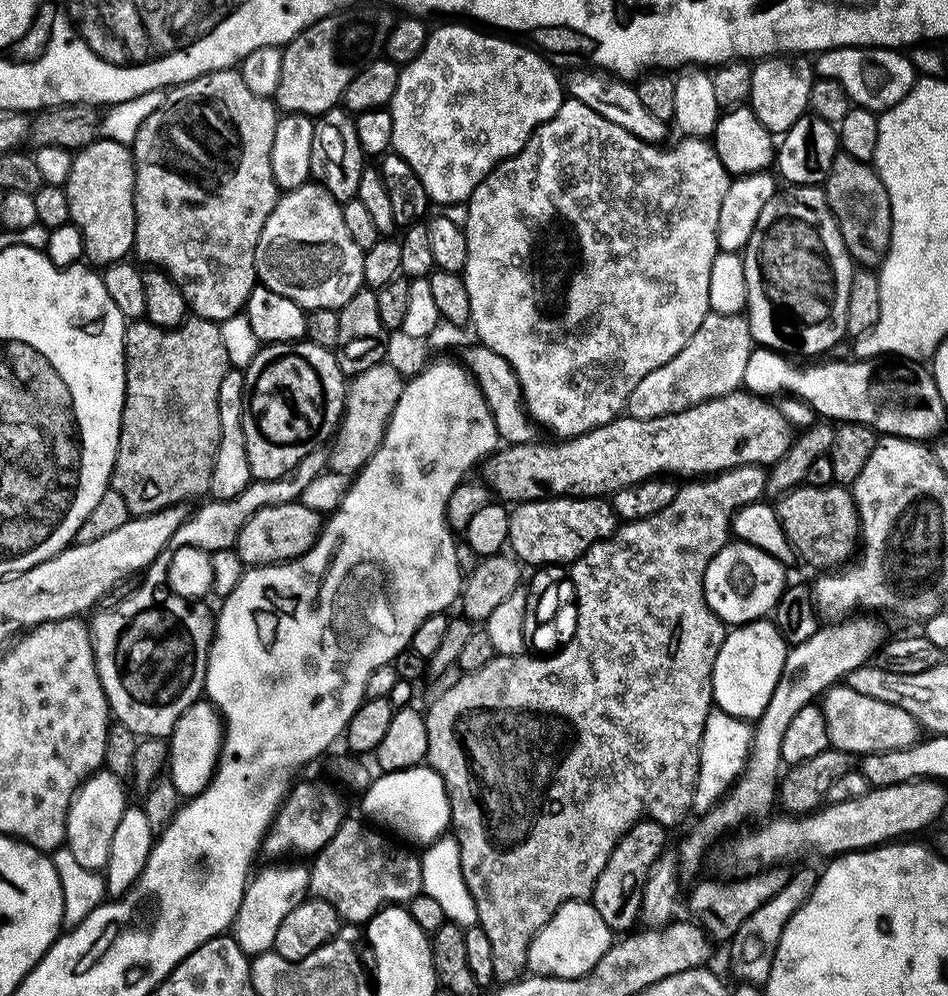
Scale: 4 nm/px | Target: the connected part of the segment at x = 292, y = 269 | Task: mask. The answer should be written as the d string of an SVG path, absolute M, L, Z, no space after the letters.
M309 182L297 188L285 191L283 195L277 199L270 218L266 218L266 226L262 226L262 234L258 238L258 246L254 254L257 281L259 281L263 287L274 290L274 294L282 294L286 298L290 298L295 304L299 304L300 307L305 310L314 308L334 308L338 310L342 306L346 306L346 302L350 302L350 298L354 298L354 294L365 287L364 271L362 270L363 261L364 249L358 246L358 242L354 242L354 238L350 238L350 230L346 228L346 218L344 217L344 209L341 201L335 200L321 184L315 182Z

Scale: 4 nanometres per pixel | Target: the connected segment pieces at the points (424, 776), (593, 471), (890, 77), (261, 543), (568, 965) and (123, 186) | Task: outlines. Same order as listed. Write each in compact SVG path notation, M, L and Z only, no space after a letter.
M416 765L402 771L381 773L369 783L363 791L361 815L370 822L379 824L382 822L388 827L414 839L422 841L422 844L431 843L437 837L443 835L451 825L452 808L449 806L449 798L445 794L445 784L441 776L429 768L428 765Z
M737 390L729 396L719 396L681 412L672 412L668 416L639 420L624 414L609 424L591 428L580 436L556 442L560 444L508 444L483 461L483 479L487 487L495 495L497 492L501 496L497 497L504 502L543 500L547 496L600 498L628 485L641 484L644 480L663 477L665 474L671 474L676 478L707 478L743 464L771 466L778 462L778 458L782 458L782 454L786 454L786 450L790 450L793 439L794 431L792 432L791 426L788 425L787 418L772 405L772 402L747 390Z
M830 48L815 57L814 72L817 77L834 78L834 82L838 82L842 90L846 90L846 94L855 107L868 108L877 114L902 102L902 98L912 89L918 79L916 67L912 65L911 59L903 51L890 48Z
M302 503L264 505L257 512L253 512L247 522L240 527L234 549L244 566L282 564L311 550L321 527L321 513L307 508Z
M571 900L552 915L530 942L527 971L537 976L578 978L589 972L613 943L614 933L602 922L602 914L598 914L596 907L588 900Z
M96 139L92 144L79 149L72 157L70 178L62 186L66 202L70 202L70 222L78 226L84 243L87 263L92 266L119 264L124 256L133 251L136 242L136 173L131 147L113 140Z

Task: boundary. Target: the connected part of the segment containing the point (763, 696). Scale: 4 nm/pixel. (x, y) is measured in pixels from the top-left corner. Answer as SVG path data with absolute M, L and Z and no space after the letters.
M771 619L752 620L749 624L733 627L725 635L718 658L714 658L713 705L738 720L759 720L774 694L774 686L778 686L789 647Z

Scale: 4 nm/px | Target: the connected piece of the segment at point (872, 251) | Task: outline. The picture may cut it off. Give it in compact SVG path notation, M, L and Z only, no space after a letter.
M837 155L826 181L828 204L840 226L848 252L857 265L875 269L884 263L892 237L892 211L886 186L871 163Z

